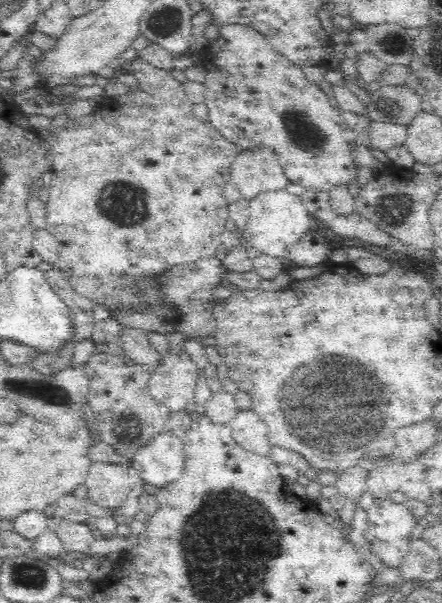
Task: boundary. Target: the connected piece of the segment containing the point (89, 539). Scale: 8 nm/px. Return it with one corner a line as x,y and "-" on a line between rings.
56,520
52,528
60,537
64,552
90,552
97,539
90,524
76,524
68,520

